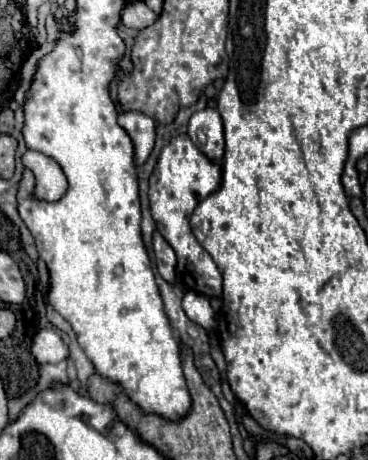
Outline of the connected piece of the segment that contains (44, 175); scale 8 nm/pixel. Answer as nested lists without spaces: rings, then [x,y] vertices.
[[[28,150],[22,158],[24,166],[30,168],[36,176],[36,196],[48,202],[56,202],[66,192],[66,176],[58,168],[58,164],[34,150]]]

